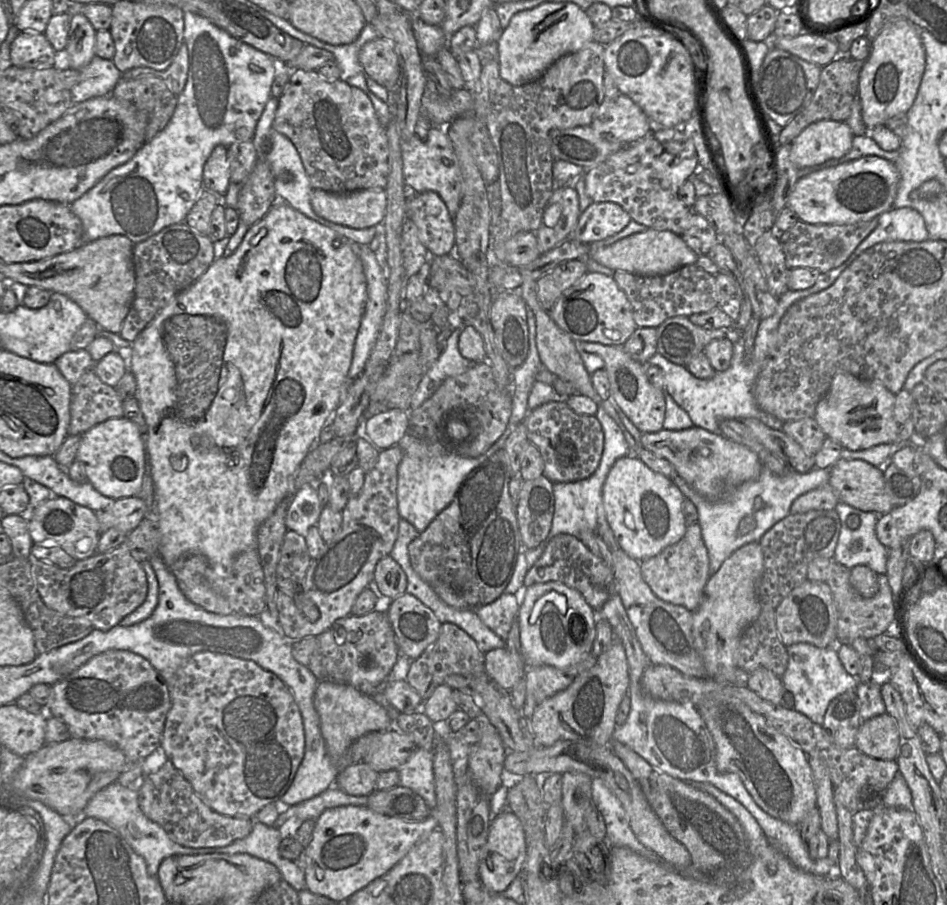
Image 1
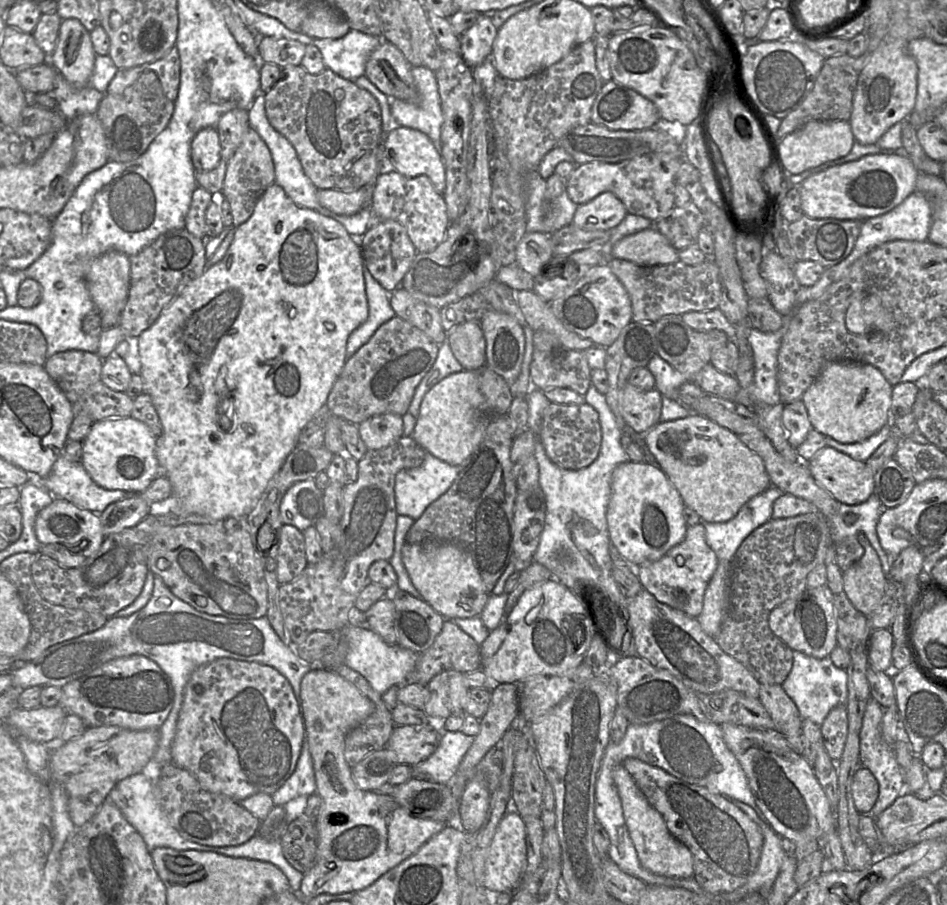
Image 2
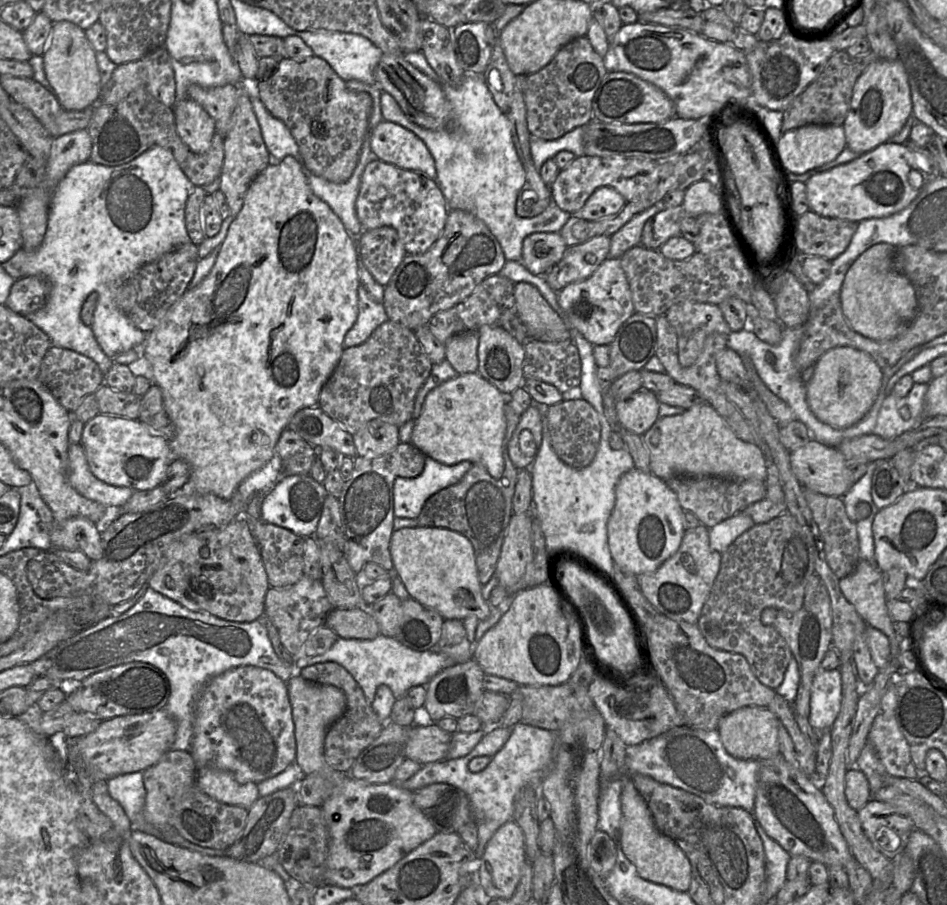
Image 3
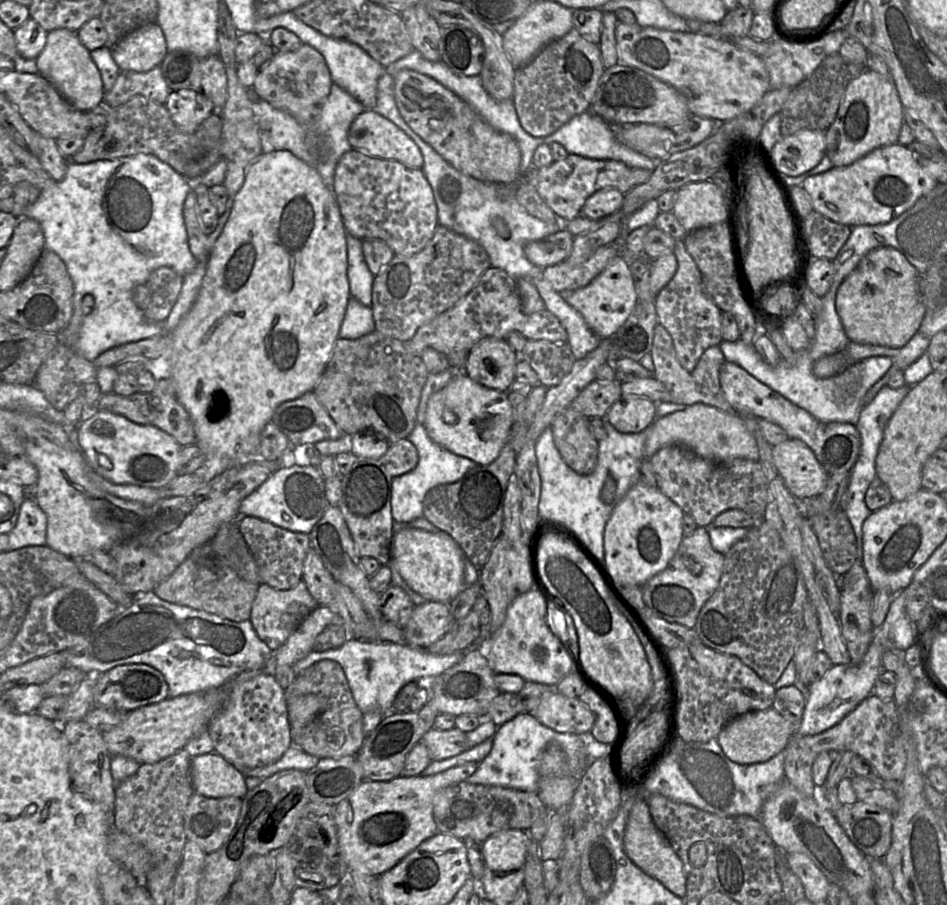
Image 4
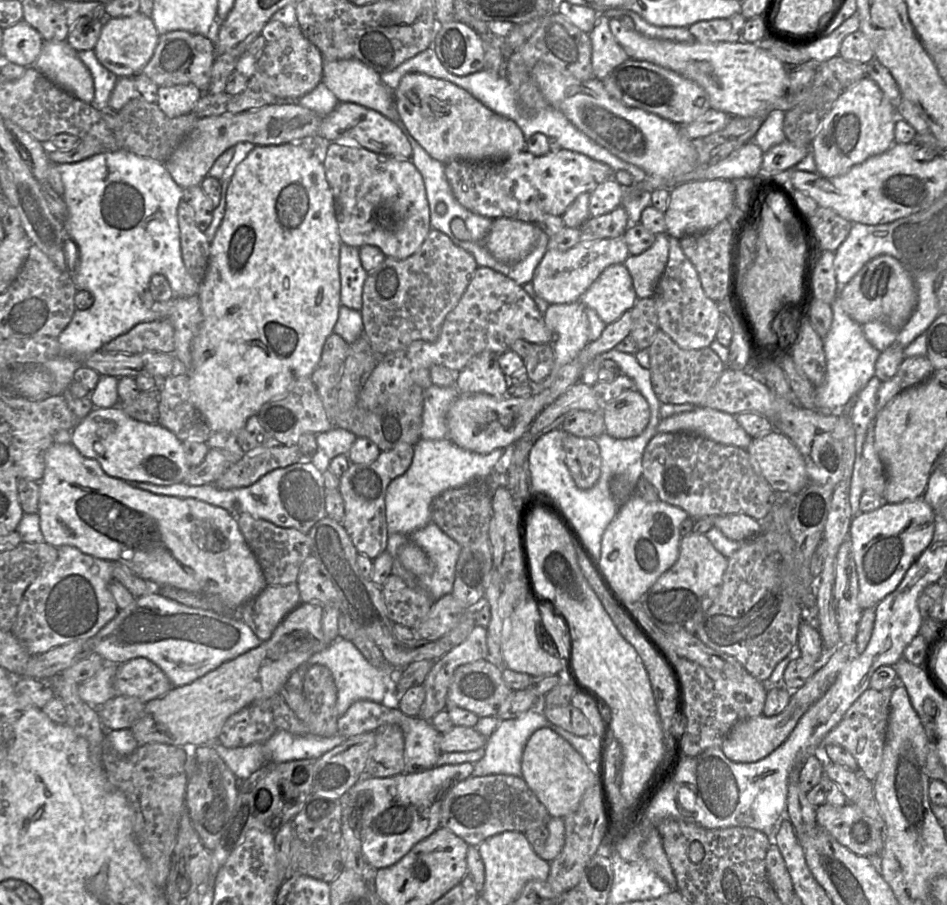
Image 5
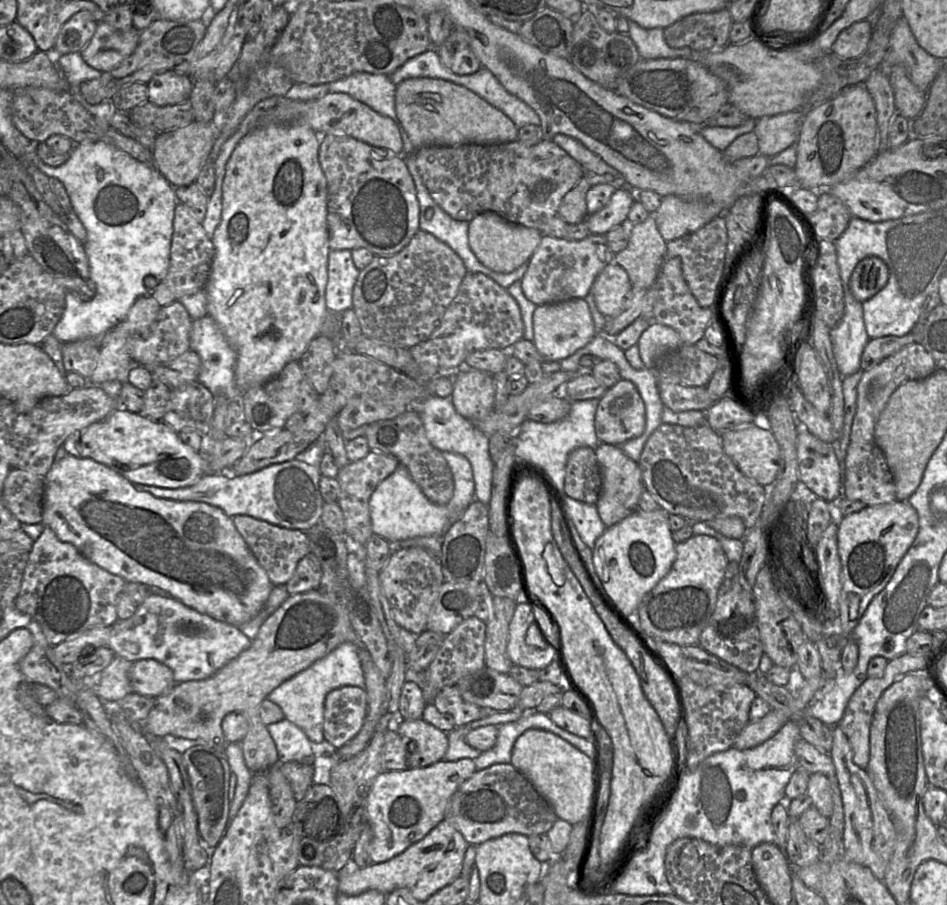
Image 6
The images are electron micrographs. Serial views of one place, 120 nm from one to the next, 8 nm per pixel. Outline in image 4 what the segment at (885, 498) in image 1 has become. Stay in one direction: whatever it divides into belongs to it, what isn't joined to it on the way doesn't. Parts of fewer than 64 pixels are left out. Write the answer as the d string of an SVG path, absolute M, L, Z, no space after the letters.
M789 438L774 445L772 456L779 475L796 499L816 496L825 489L829 475L803 441Z

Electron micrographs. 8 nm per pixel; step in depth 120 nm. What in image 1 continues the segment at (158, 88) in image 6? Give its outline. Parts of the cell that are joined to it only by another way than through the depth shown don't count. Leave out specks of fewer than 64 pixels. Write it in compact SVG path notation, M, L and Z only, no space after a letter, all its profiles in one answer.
M217 145L204 165L204 189L208 189L214 194L225 195L230 183L228 150L223 145Z

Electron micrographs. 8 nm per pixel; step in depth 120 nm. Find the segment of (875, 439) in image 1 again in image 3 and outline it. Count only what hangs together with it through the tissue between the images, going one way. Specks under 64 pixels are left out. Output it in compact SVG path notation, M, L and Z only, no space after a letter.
M841 346L824 353L814 364L814 374L806 383L810 410L821 422L845 429L859 422L873 406L882 387L883 372L866 352Z

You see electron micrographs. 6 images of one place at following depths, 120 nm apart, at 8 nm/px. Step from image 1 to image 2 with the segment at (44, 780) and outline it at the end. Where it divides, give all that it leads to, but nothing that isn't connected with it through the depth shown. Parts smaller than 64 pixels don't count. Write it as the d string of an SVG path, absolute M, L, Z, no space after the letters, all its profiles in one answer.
M101 726L88 728L81 736L56 745L50 756L49 773L67 793L69 814L75 827L84 825L95 815L119 781L142 772L154 756L158 740L159 730L129 730L117 726Z

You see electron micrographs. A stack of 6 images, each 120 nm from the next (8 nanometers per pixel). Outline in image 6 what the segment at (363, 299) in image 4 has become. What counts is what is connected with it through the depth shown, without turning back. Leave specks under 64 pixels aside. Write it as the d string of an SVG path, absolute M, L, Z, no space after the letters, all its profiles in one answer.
M330 250L327 261L325 301L329 310L337 313L352 308L354 285L360 270L355 266L351 250Z

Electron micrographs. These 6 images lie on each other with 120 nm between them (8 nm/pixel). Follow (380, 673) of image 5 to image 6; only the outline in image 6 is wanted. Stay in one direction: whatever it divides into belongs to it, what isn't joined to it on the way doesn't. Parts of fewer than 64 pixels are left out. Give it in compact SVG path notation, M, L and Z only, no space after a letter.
M344 642L325 657L275 688L267 699L277 704L285 719L299 727L312 743L324 742L324 702L327 694L343 686L365 689L365 679L357 649L351 642Z

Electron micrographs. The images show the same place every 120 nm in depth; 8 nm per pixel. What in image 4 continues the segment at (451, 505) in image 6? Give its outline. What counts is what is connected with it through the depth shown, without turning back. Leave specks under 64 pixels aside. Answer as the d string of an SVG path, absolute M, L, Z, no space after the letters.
M416 423L407 439L417 449L418 463L413 470L395 477L392 481L391 514L395 522L411 522L423 517L423 500L429 490L438 485L457 482L477 466L471 459L456 455L435 443L420 423Z

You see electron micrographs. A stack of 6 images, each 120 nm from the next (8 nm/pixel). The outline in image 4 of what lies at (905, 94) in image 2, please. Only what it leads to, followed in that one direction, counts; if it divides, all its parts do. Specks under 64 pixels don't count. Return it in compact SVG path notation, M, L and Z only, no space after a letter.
M867 70L850 82L834 122L825 131L826 155L834 167L848 166L879 147L897 143L903 122L904 106L891 76Z

